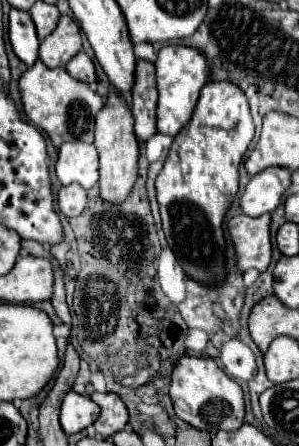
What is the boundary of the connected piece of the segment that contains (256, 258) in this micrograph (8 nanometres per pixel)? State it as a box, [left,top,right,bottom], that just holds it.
[228,213,272,273]

